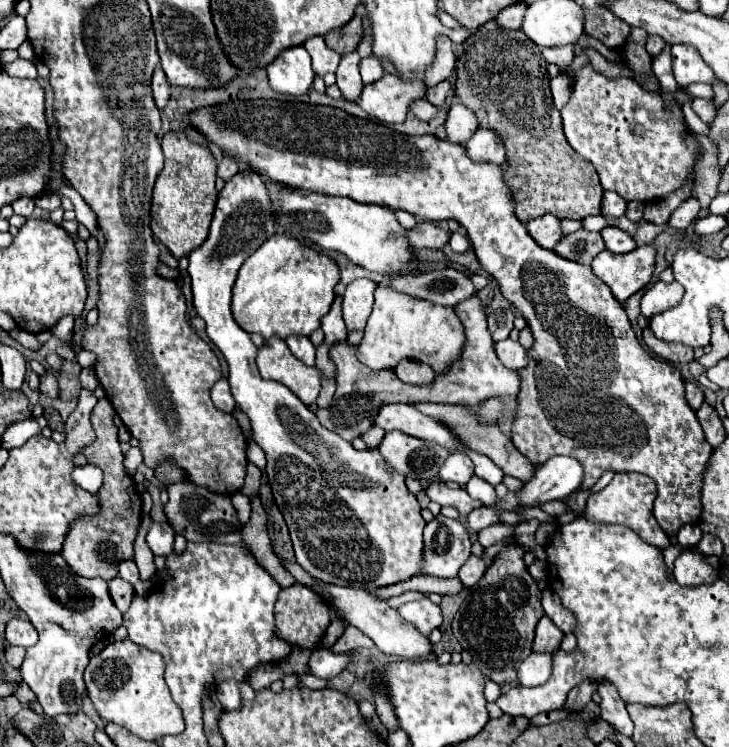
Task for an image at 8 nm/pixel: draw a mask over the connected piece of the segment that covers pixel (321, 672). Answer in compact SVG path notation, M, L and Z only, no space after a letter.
M317 648L313 650L311 658L309 658L309 664L307 664L307 672L313 674L313 676L319 676L319 678L335 678L341 670L345 670L349 662L349 656L347 654L333 654L331 650L325 650L325 648Z

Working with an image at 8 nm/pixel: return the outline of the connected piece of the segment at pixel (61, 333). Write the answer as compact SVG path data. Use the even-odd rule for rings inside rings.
M61 316L61 320L59 320L59 322L55 324L55 328L53 328L53 336L61 338L61 340L71 340L73 322L75 322L73 316Z

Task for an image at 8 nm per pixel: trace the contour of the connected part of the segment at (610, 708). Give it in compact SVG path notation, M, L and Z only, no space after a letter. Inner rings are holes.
M597 682L597 692L601 696L601 716L605 716L605 720L617 730L633 730L633 722L629 718L625 702L621 700L619 692L615 692L615 686Z

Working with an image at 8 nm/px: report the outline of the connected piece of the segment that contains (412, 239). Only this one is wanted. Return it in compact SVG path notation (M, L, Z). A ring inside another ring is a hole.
M419 222L407 230L407 240L413 248L443 248L451 238L449 230L443 230L431 222Z

